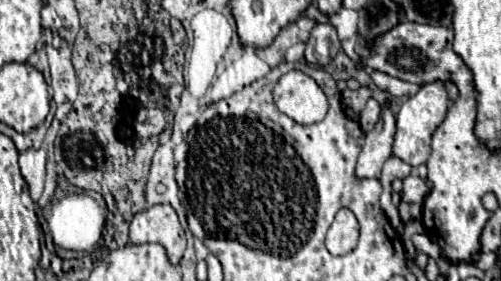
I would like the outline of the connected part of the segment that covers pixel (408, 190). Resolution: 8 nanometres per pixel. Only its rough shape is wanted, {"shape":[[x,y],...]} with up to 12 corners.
{"shape":[[417,175],[403,179],[401,201],[421,205],[429,193]]}

